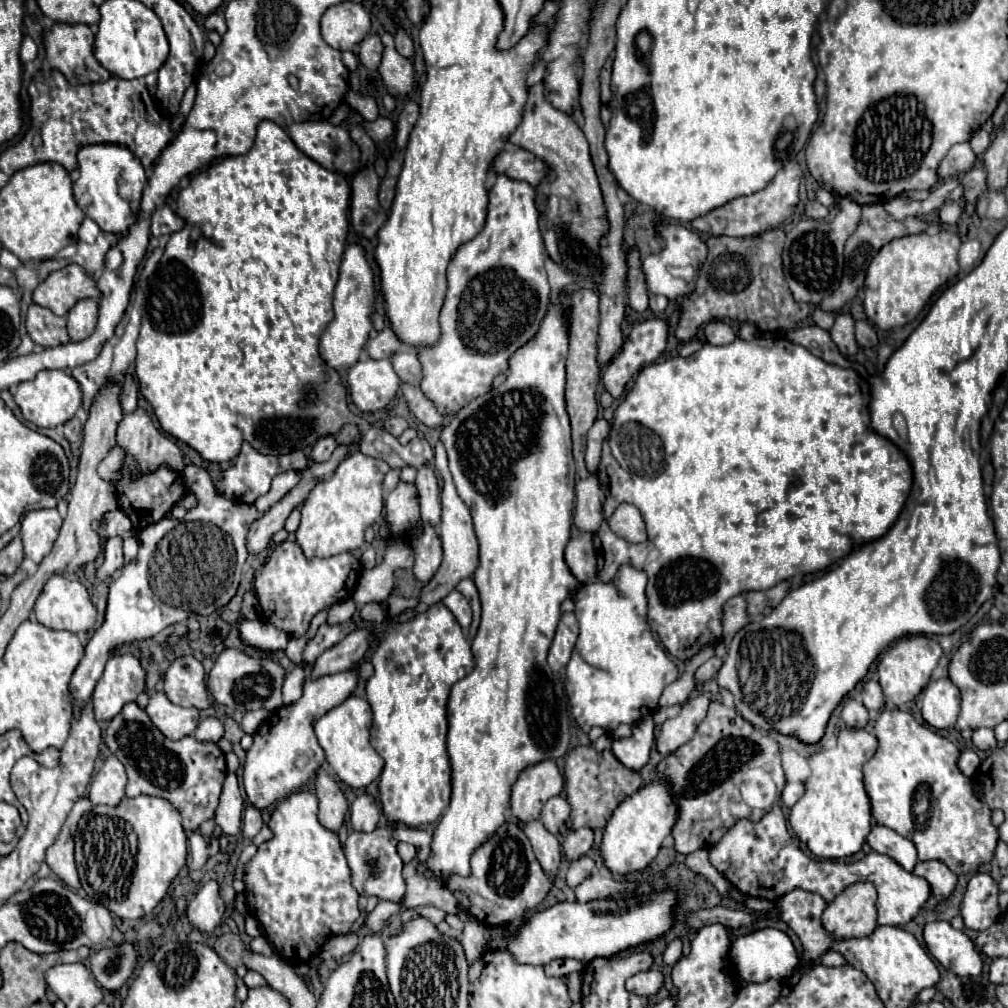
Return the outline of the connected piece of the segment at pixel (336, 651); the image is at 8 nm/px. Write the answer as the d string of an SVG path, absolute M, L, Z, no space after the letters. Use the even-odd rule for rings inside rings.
M355 630L349 636L345 636L339 644L325 650L315 660L309 680L317 680L329 674L339 674L349 670L353 664L357 664L369 648L369 634L371 634L369 630Z

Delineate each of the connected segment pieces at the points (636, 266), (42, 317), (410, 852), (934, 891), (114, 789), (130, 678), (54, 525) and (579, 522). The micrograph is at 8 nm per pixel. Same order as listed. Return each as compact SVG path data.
M637 250L629 252L627 256L629 262L629 306L637 312L647 310L647 286L643 282L643 270L641 270L641 260Z
M31 304L27 312L27 332L35 344L45 348L59 346L69 342L69 334L65 328L65 318L55 316L51 310Z
M399 842L397 852L399 852L399 856L401 856L401 860L403 860L405 864L409 864L409 862L415 858L415 854L417 854L415 846L413 846L413 844L407 844L407 842Z
M927 860L927 862L919 862L913 870L913 874L923 876L929 886L931 886L931 900L935 902L943 902L945 898L949 898L957 886L957 876L939 860Z
M111 754L105 758L99 772L93 774L93 780L89 786L89 800L93 804L115 806L115 802L121 802L121 798L125 796L125 784L127 784L125 768Z
M131 654L109 658L91 696L95 720L111 720L127 702L133 702L143 688L145 672L137 658Z
M57 510L27 512L21 522L21 540L25 558L31 558L33 562L39 564L49 554L61 524L63 520Z
M589 476L575 484L575 508L573 522L579 532L597 532L603 518L603 492L597 476Z

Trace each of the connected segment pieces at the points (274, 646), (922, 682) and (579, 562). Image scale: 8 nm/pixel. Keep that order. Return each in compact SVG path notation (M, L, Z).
M239 620L239 636L241 642L263 650L263 652L277 652L277 650L285 650L287 646L287 634L283 634L281 630L275 630L275 626L267 626L267 622L261 620Z
M905 636L899 638L879 660L877 664L877 674L879 674L879 684L883 688L885 698L893 700L895 704L909 702L913 700L929 682L937 662L941 658L941 646L927 638L927 636Z
M581 534L577 538L571 538L565 548L565 562L571 570L571 574L581 582L591 582L597 576L597 560L595 560L595 548L591 534Z

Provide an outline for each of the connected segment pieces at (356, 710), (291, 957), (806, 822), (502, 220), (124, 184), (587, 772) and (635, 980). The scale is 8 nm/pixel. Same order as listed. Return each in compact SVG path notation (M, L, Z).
M349 696L343 704L329 710L315 724L315 734L325 752L325 760L329 762L333 772L339 776L339 780L351 788L365 788L383 770L383 758L369 744L371 720L373 720L373 714L371 714L369 702L359 696Z
M297 790L283 798L275 812L271 814L269 828L273 838L263 842L257 848L257 854L247 864L245 878L245 900L247 910L261 924L263 936L275 946L275 950L293 966L307 964L313 956L319 954L323 942L335 934L345 934L351 930L353 922L359 918L357 898L359 894L351 886L349 866L339 842L337 832L327 830L317 820L317 798L311 792Z
M841 728L837 746L809 756L813 774L805 782L805 794L791 808L789 824L807 848L829 860L847 858L861 850L871 830L871 804L863 786L863 764L877 752L879 740L863 728Z
M503 174L497 176L497 182L495 186L489 190L489 206L487 206L487 222L485 222L485 228L469 242L465 242L453 256L449 268L447 268L447 282L449 282L449 288L447 288L447 296L445 296L445 304L441 308L441 316L439 316L439 322L441 322L441 340L437 346L433 348L425 348L425 350L419 350L419 360L421 360L421 366L423 366L423 380L421 380L421 390L425 392L425 396L437 406L437 410L441 414L457 414L463 406L467 406L471 400L487 394L491 390L491 382L497 374L505 374L507 372L507 358L519 348L523 346L527 340L531 340L539 328L539 322L541 318L545 316L547 312L547 306L549 306L549 282L547 282L547 274L545 274L545 268L543 268L543 238L541 238L541 232L539 232L539 224L537 224L537 208L535 208L535 202L533 202L533 188L527 184L527 182L519 182L519 180L511 180Z
M87 144L79 150L77 154L77 162L79 162L79 180L73 184L73 194L75 194L75 202L77 206L91 218L97 222L97 226L103 232L113 232L113 234L125 234L127 228L131 226L131 222L135 222L137 212L139 212L139 202L141 202L141 194L145 190L147 184L147 174L139 162L139 158L125 146L119 144Z
M577 746L567 754L565 762L565 792L567 802L571 806L571 816L567 820L567 828L605 828L609 816L619 806L623 798L629 796L629 792L637 792L641 786L639 772L623 766L611 750L605 754L597 752L593 746Z
M647 970L647 972L639 972L635 976L631 976L625 986L629 992L633 994L641 994L641 996L653 996L657 994L657 990L663 984L663 974L657 970Z

